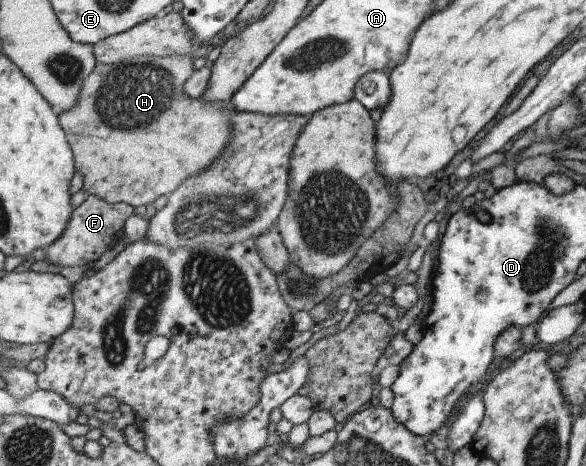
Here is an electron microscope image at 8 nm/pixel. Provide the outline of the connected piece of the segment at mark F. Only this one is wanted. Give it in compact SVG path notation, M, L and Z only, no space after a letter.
M88 195L86 200L72 210L72 216L64 232L46 247L44 260L54 266L51 272L60 272L63 267L91 266L98 257L121 236L124 220L132 216L134 207L125 203L109 204L102 198Z

